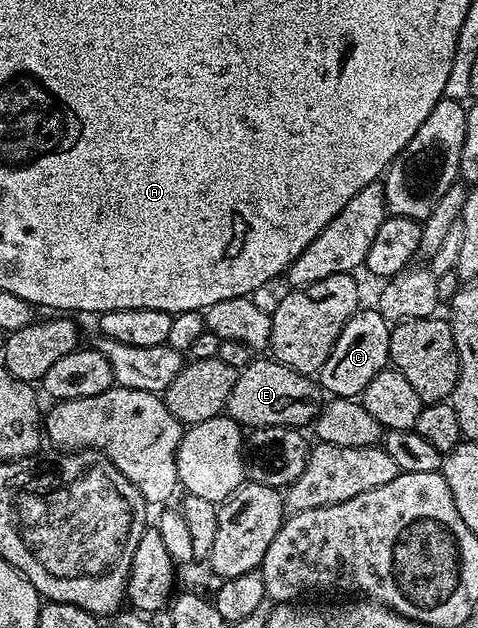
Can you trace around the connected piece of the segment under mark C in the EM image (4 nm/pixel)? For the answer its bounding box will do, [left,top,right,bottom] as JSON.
[318,309,391,399]

